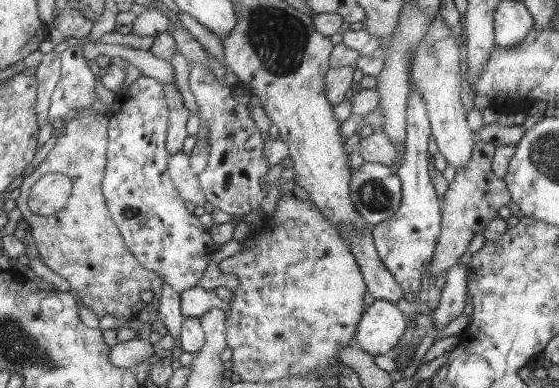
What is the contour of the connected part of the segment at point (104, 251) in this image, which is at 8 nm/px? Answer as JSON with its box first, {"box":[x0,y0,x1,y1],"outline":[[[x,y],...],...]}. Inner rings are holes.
{"box":[17,108,162,321],"outline":[[[92,108],[67,119],[54,148],[19,187],[21,195],[17,198],[17,207],[30,225],[42,262],[67,280],[75,297],[99,318],[112,316],[128,321],[143,317],[148,320],[158,319],[162,279],[156,272],[138,263],[132,252],[128,251],[127,242],[117,223],[111,218],[103,194],[103,177],[106,174],[110,146],[109,122],[108,116],[100,115]],[[49,172],[69,176],[73,180],[73,191],[62,210],[50,216],[40,216],[29,209],[27,198],[34,183]],[[145,291],[153,293],[153,302],[142,301],[141,292]]]}

